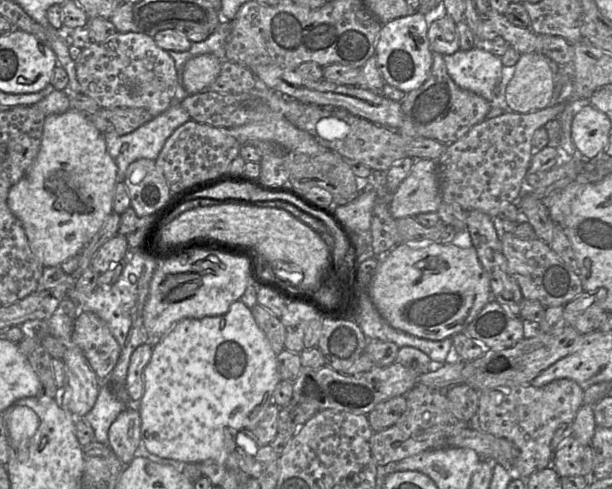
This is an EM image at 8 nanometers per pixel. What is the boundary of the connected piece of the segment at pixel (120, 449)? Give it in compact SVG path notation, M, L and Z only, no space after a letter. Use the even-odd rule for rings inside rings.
M137 403L125 408L111 424L108 446L124 464L129 464L141 441L141 417Z

